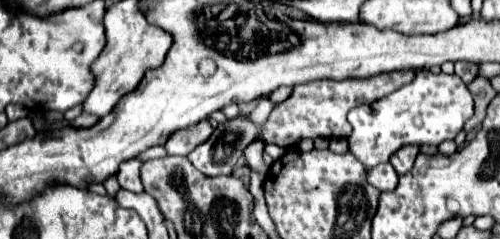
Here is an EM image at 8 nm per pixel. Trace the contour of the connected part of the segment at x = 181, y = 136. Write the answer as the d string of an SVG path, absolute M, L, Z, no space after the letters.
M200 121L198 125L190 125L186 129L174 131L164 143L168 155L188 155L196 145L204 143L212 135L212 127L208 121Z

